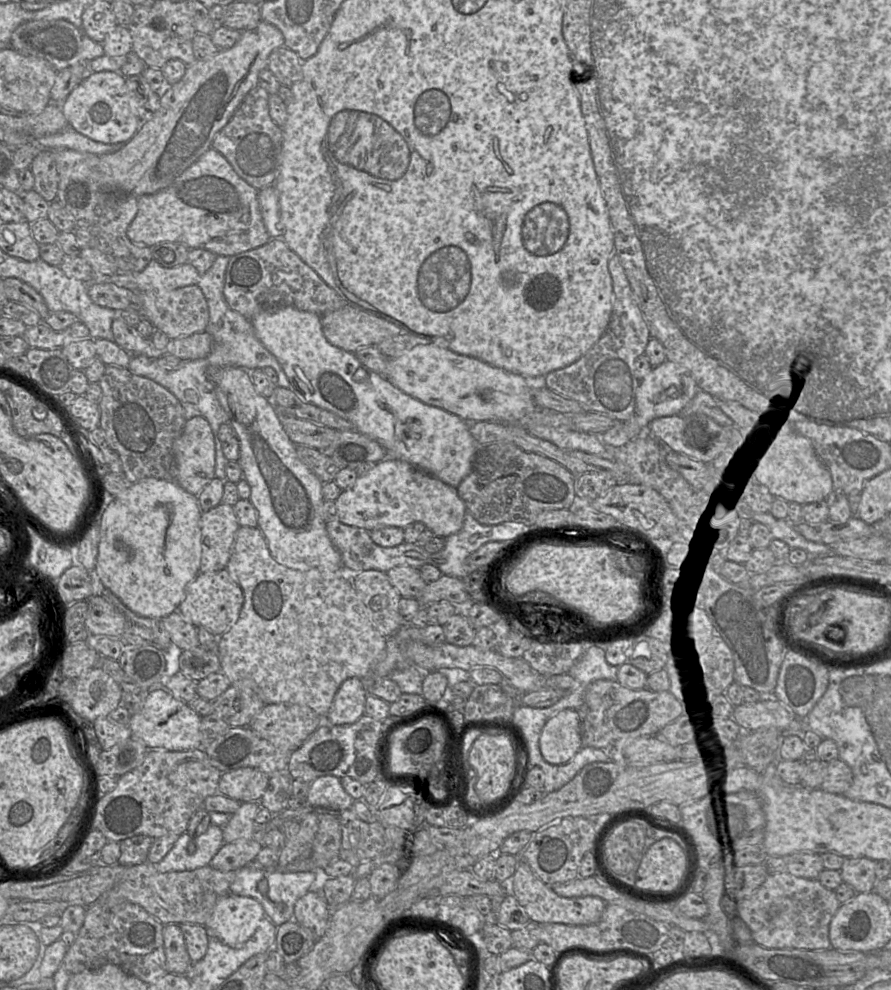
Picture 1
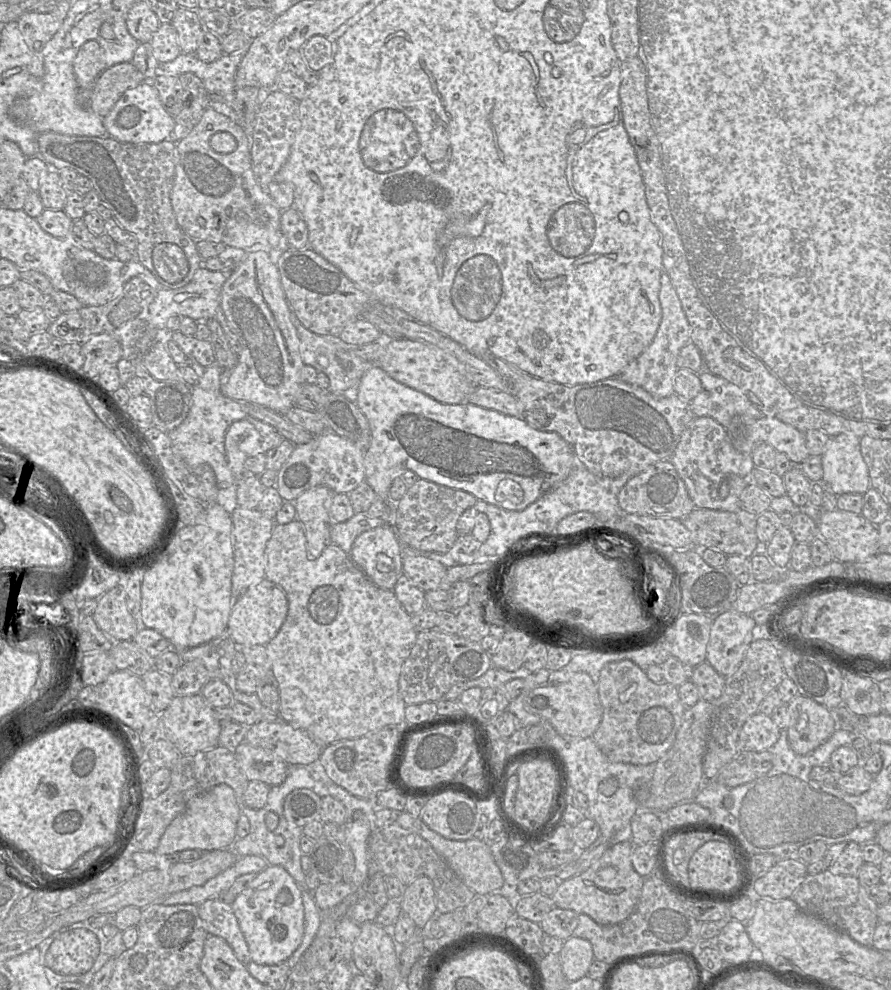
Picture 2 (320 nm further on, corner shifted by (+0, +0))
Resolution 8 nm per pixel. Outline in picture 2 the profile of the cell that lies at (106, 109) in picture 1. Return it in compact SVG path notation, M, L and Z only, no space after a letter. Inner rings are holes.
M143 81L126 90L103 117L108 135L123 143L158 143L172 137L176 126L175 117L163 107L158 90L150 81Z

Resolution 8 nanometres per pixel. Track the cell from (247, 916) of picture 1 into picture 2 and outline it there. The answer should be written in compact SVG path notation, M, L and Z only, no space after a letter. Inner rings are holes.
M269 865L256 874L251 885L235 898L231 906L253 962L265 965L281 964L300 945L305 929L303 893L283 867Z

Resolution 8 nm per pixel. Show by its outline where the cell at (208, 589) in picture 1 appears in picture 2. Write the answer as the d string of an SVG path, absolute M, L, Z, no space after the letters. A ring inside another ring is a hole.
M262 579L251 585L234 603L226 628L238 646L267 645L279 632L288 613L285 591L277 584Z

